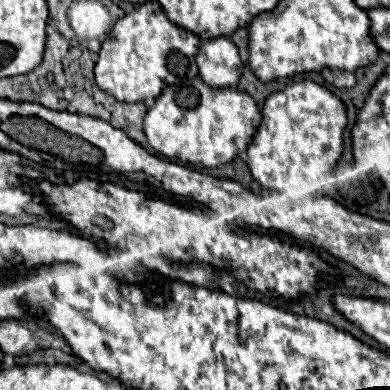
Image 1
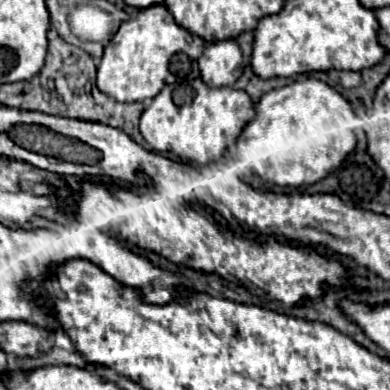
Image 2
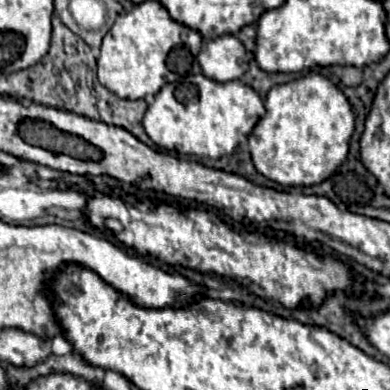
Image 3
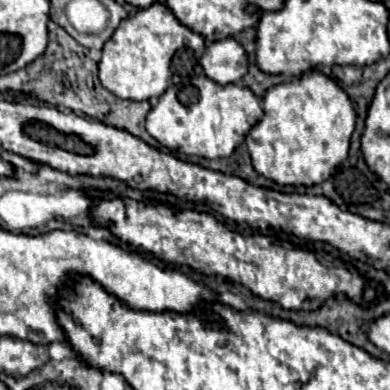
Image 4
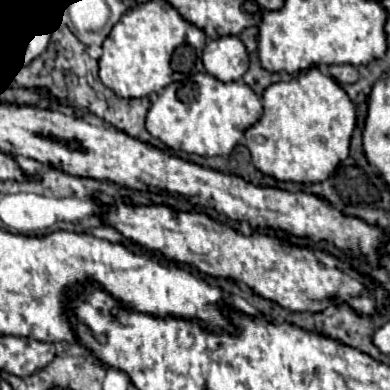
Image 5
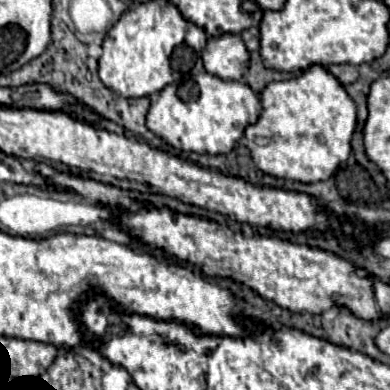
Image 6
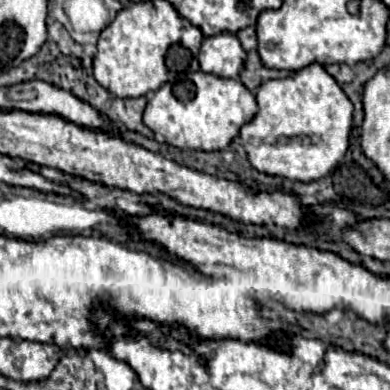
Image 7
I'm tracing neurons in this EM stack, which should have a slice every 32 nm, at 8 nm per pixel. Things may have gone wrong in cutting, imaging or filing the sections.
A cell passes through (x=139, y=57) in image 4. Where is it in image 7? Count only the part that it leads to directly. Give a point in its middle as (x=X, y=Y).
(x=131, y=61)

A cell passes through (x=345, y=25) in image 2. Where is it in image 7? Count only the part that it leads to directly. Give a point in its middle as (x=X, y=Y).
(x=314, y=26)

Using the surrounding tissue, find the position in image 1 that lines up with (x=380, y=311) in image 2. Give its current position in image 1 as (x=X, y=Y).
(x=379, y=309)

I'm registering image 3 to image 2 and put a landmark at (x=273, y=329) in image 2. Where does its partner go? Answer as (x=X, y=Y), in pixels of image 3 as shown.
(x=271, y=331)

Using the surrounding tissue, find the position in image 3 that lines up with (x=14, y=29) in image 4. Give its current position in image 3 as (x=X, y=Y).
(x=19, y=24)

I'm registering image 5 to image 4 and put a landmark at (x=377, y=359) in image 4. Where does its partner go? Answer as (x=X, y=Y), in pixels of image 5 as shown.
(x=379, y=362)

